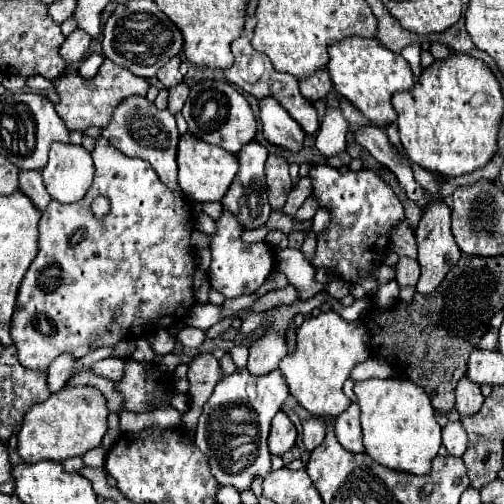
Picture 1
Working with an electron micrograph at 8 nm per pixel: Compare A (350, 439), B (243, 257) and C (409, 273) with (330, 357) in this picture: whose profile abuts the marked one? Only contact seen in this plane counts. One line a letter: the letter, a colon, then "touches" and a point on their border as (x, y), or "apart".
A: touches (343, 411)
B: apart
C: apart

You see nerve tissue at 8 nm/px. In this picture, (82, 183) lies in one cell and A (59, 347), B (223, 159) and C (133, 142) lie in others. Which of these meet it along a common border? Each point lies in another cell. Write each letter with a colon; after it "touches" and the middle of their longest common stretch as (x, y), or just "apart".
A: touches (87, 189)
B: apart
C: apart

